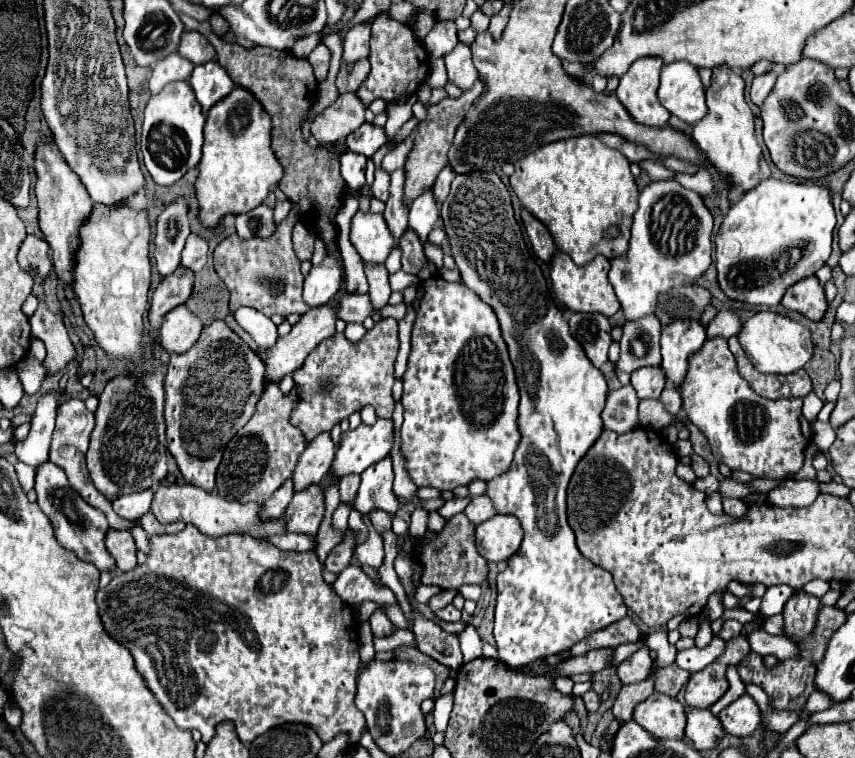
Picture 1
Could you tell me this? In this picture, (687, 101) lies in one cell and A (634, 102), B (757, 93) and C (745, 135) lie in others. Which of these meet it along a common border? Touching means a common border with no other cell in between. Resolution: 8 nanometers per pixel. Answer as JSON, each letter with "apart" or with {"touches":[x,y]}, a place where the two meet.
{"A":{"touches":[657,93]},"B":"apart","C":{"touches":[706,107]}}

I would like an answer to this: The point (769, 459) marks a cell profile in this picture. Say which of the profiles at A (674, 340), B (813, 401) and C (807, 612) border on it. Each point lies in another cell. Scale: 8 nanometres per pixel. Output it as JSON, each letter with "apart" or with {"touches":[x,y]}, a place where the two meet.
{"A":{"touches":[689,363]},"B":{"touches":[802,412]},"C":"apart"}

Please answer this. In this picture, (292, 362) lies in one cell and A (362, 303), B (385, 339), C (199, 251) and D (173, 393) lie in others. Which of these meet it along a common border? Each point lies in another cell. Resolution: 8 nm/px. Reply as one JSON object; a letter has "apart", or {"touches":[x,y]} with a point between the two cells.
{"A":{"touches":[339,304]},"B":{"touches":[311,351]},"C":"apart","D":{"touches":[264,365]}}

